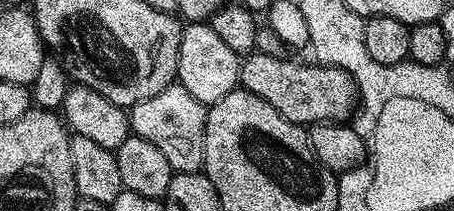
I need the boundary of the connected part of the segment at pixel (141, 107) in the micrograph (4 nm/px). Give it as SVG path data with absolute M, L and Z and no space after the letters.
M172 84L157 92L157 96L149 96L149 100L141 100L129 110L129 130L141 140L149 140L169 160L172 171L181 174L198 174L203 168L203 137L205 136L205 120L207 106L198 102L184 86Z

